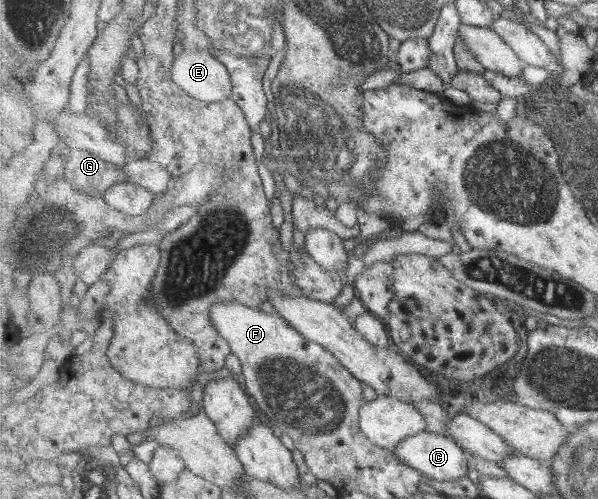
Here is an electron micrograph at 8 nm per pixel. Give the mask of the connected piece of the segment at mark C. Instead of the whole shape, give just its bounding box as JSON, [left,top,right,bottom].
[394,431,469,481]

